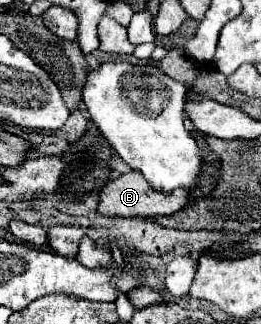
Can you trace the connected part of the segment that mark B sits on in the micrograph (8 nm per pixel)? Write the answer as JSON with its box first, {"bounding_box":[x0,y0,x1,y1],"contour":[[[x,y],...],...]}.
{"bounding_box":[97,170,189,218],"contour":[[[135,170],[129,174],[123,174],[115,180],[111,180],[101,192],[99,192],[99,208],[97,212],[109,218],[153,218],[153,216],[171,216],[177,210],[181,210],[189,200],[187,190],[175,190],[175,192],[155,192],[151,186],[143,180],[143,176]]]}

